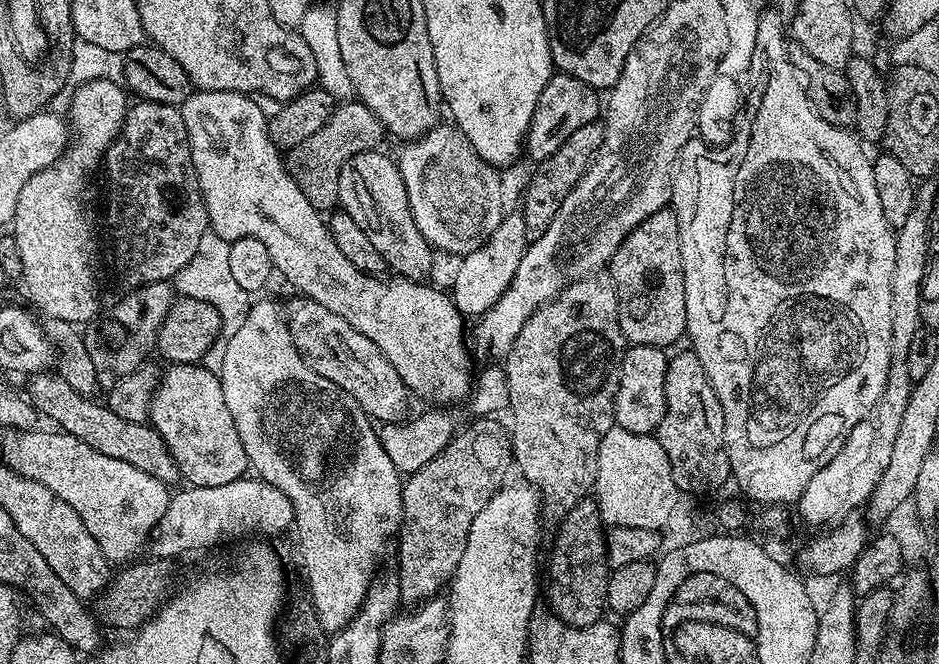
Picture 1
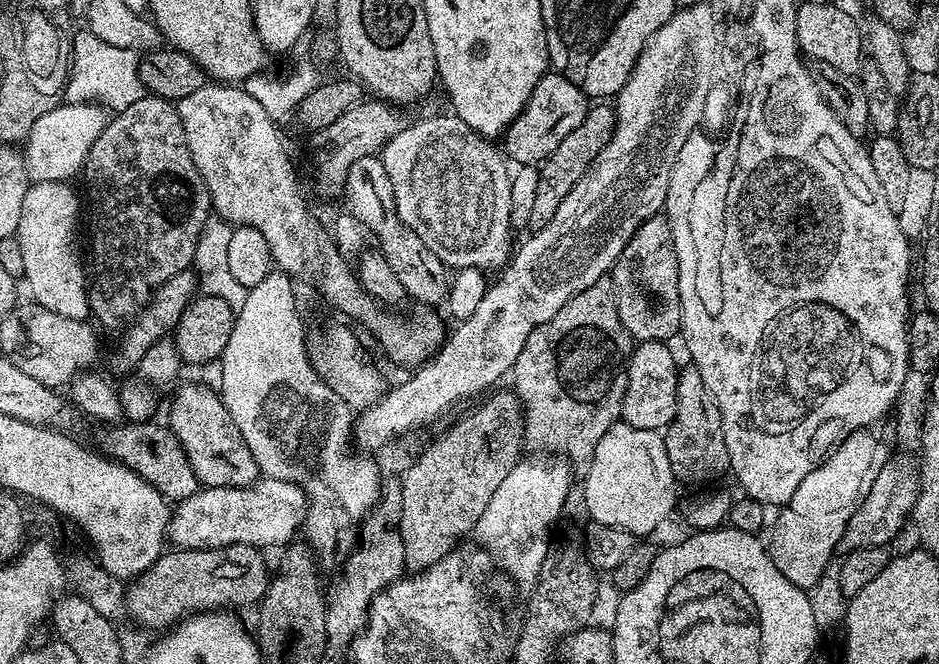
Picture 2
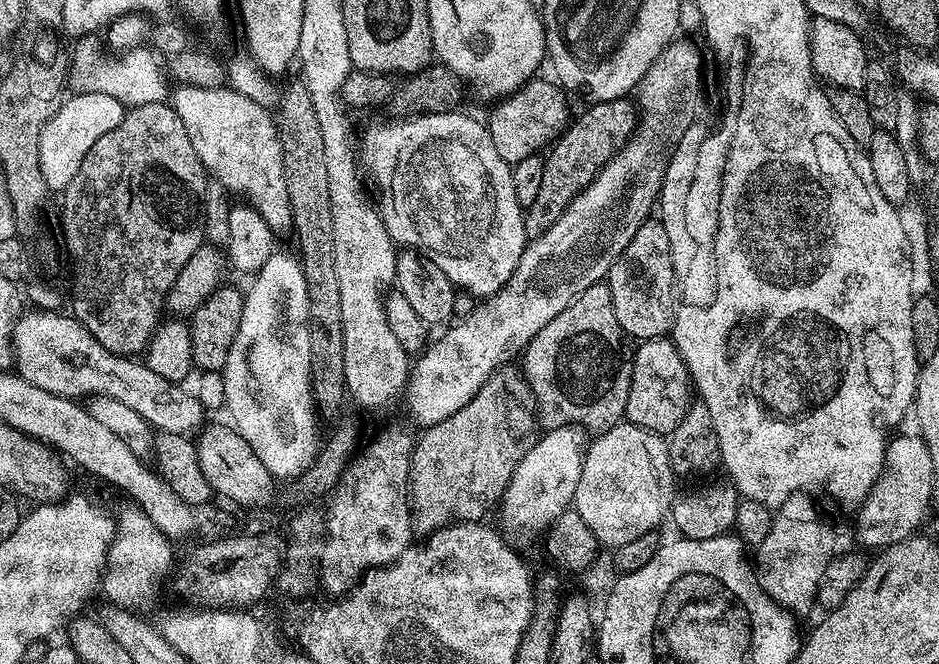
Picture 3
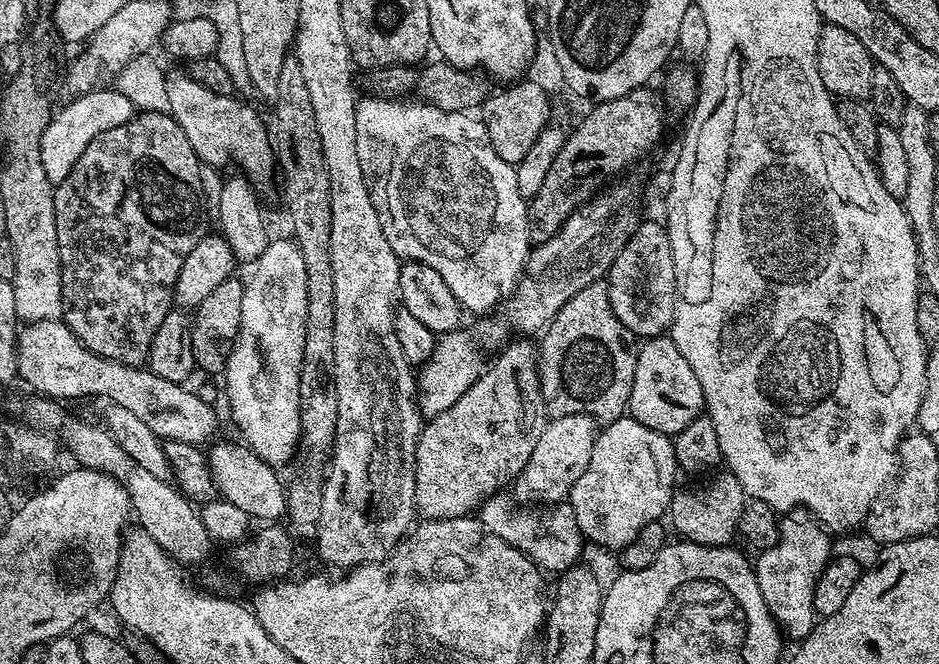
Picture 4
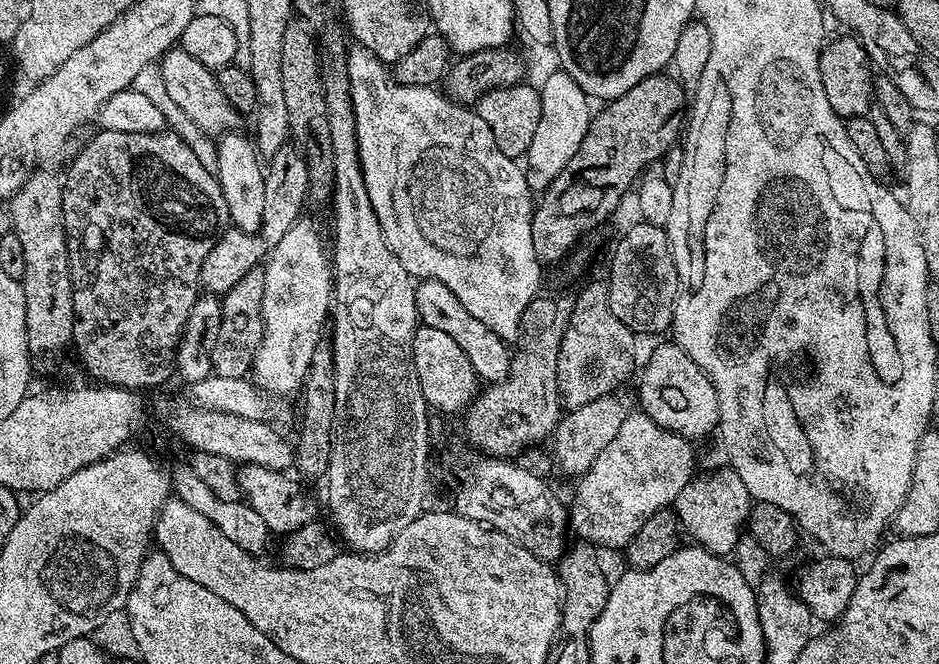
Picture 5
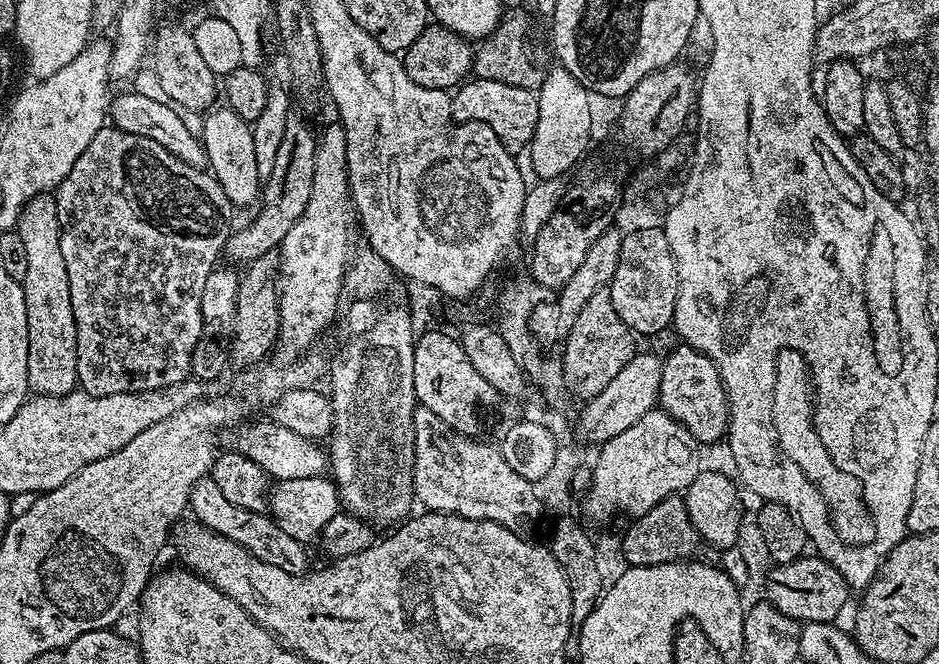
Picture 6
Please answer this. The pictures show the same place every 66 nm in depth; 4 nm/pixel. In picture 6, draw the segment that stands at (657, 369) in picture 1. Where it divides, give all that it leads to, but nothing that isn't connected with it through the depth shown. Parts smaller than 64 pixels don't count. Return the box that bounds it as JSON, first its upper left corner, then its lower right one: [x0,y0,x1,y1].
[659,343,728,445]

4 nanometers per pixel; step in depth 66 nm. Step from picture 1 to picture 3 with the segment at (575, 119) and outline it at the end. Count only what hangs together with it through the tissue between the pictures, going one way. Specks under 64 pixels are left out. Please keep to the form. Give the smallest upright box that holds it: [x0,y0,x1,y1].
[487,78,570,165]

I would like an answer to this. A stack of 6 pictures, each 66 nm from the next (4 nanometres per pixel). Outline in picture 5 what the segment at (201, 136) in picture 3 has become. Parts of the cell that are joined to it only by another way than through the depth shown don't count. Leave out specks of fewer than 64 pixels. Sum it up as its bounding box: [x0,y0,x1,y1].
[158,46,241,138]

